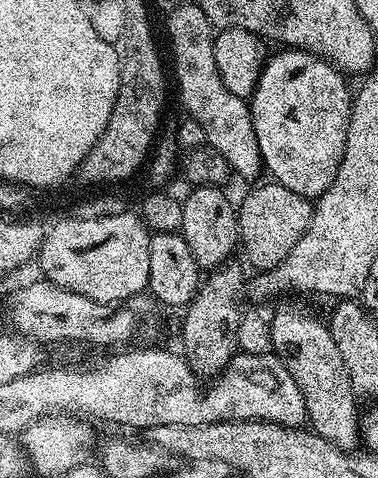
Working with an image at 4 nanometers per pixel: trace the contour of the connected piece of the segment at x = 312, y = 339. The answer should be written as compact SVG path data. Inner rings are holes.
M280 308L271 313L272 352L283 360L286 370L298 382L304 395L311 431L331 440L340 448L355 449L361 443L361 405L356 405L358 393L338 354L338 346L323 319L311 316L300 308Z

